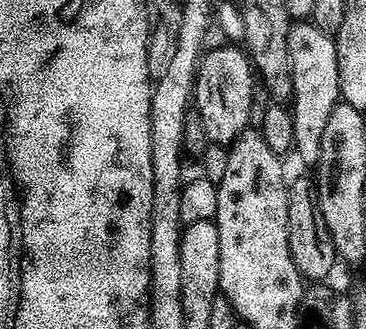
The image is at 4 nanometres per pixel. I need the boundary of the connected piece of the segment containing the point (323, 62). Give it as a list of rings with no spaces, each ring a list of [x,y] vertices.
[[[297,23],[289,33],[289,43],[293,59],[291,112],[295,139],[292,144],[297,148],[296,156],[300,160],[307,162],[310,167],[317,167],[321,164],[323,146],[331,133],[329,124],[333,121],[333,112],[337,104],[340,106],[343,101],[337,42],[334,34],[324,33],[318,25]]]

